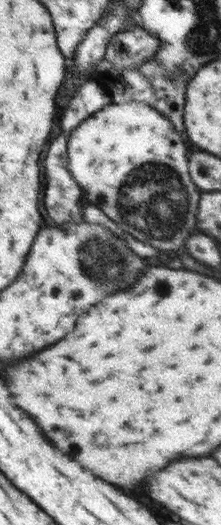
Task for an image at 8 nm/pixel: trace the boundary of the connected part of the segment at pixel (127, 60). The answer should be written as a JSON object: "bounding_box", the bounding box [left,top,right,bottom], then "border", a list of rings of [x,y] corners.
{"bounding_box":[104,25,159,69],"border":[[[139,25],[135,29],[113,34],[104,58],[110,62],[112,69],[131,69],[150,59],[159,44],[159,37]]]}

